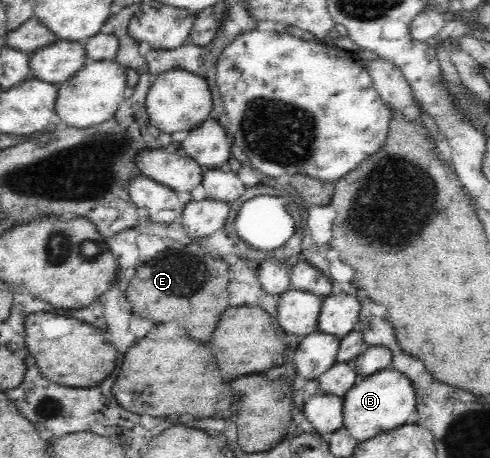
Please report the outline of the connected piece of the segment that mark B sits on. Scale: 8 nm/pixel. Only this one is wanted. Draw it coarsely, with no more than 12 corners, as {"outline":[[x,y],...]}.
{"outline":[[406,375],[358,378],[343,426],[359,442],[401,427],[416,411]]}

